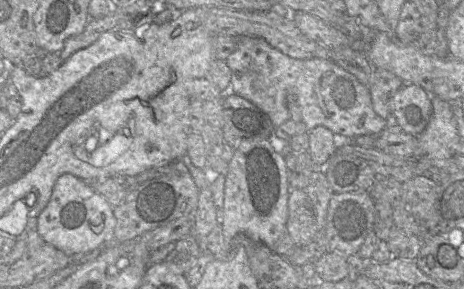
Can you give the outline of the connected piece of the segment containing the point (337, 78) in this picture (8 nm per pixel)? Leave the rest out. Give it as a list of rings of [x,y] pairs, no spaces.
[[[241,37],[238,48],[225,62],[232,71],[229,92],[265,111],[275,128],[291,119],[286,101],[288,94],[297,96],[302,121],[308,130],[325,126],[336,136],[355,138],[379,135],[390,127],[388,121],[375,112],[369,88],[333,61],[319,57],[294,59],[273,48],[262,38]]]

